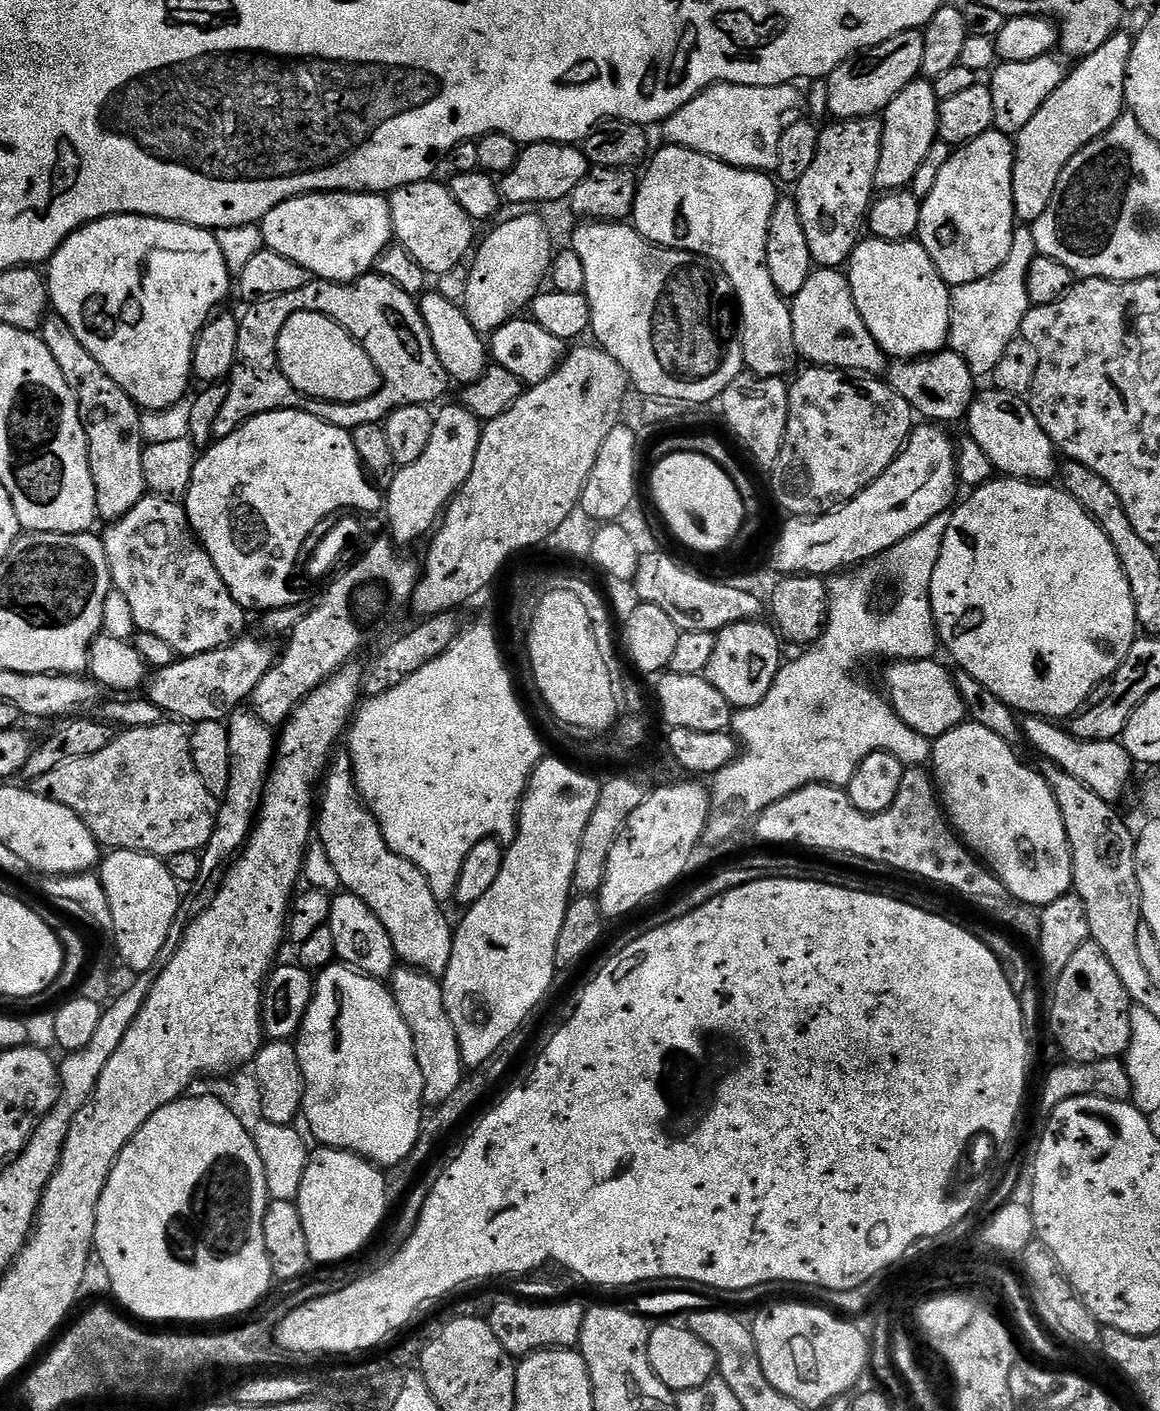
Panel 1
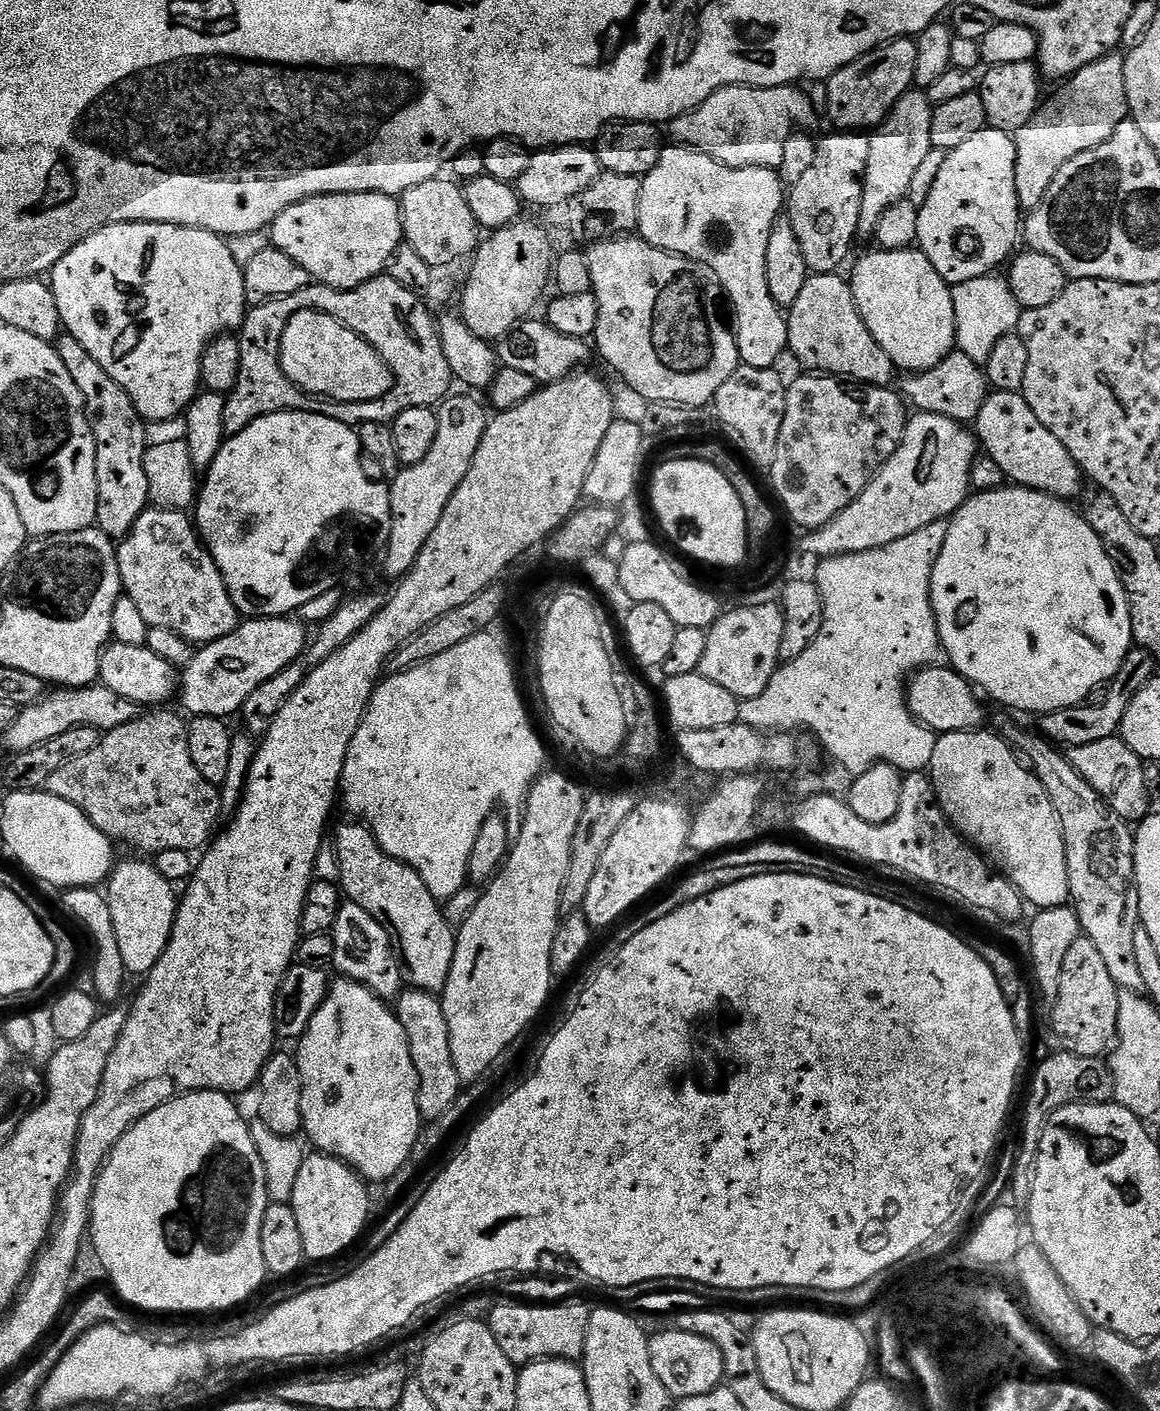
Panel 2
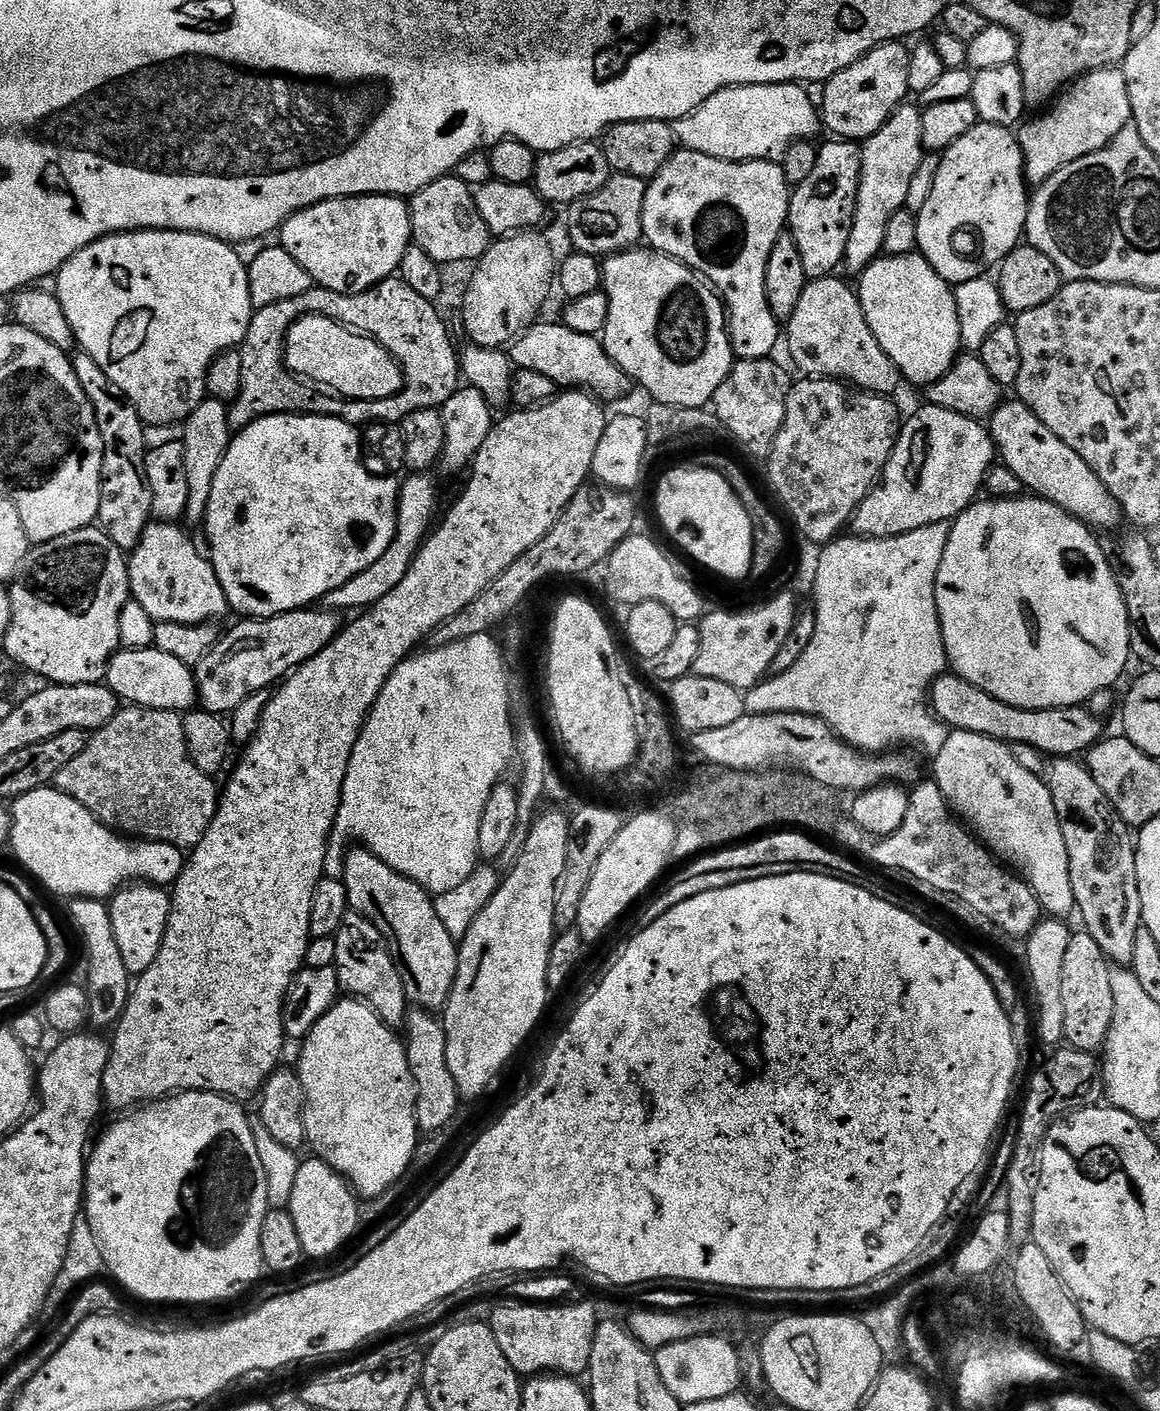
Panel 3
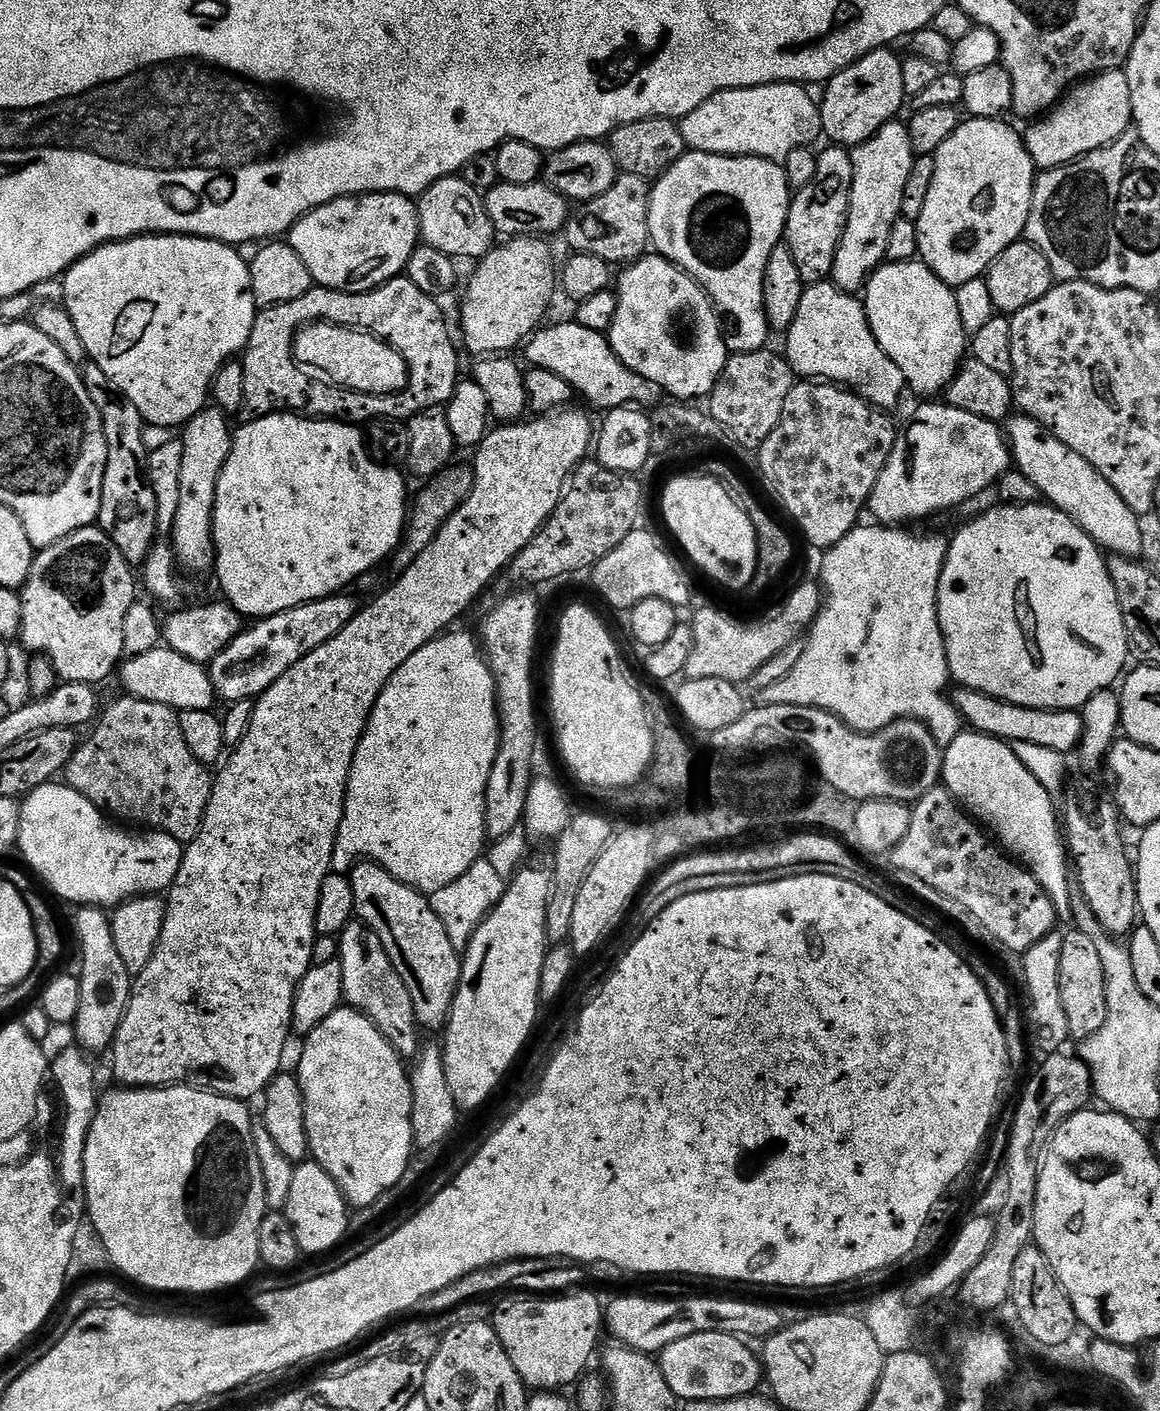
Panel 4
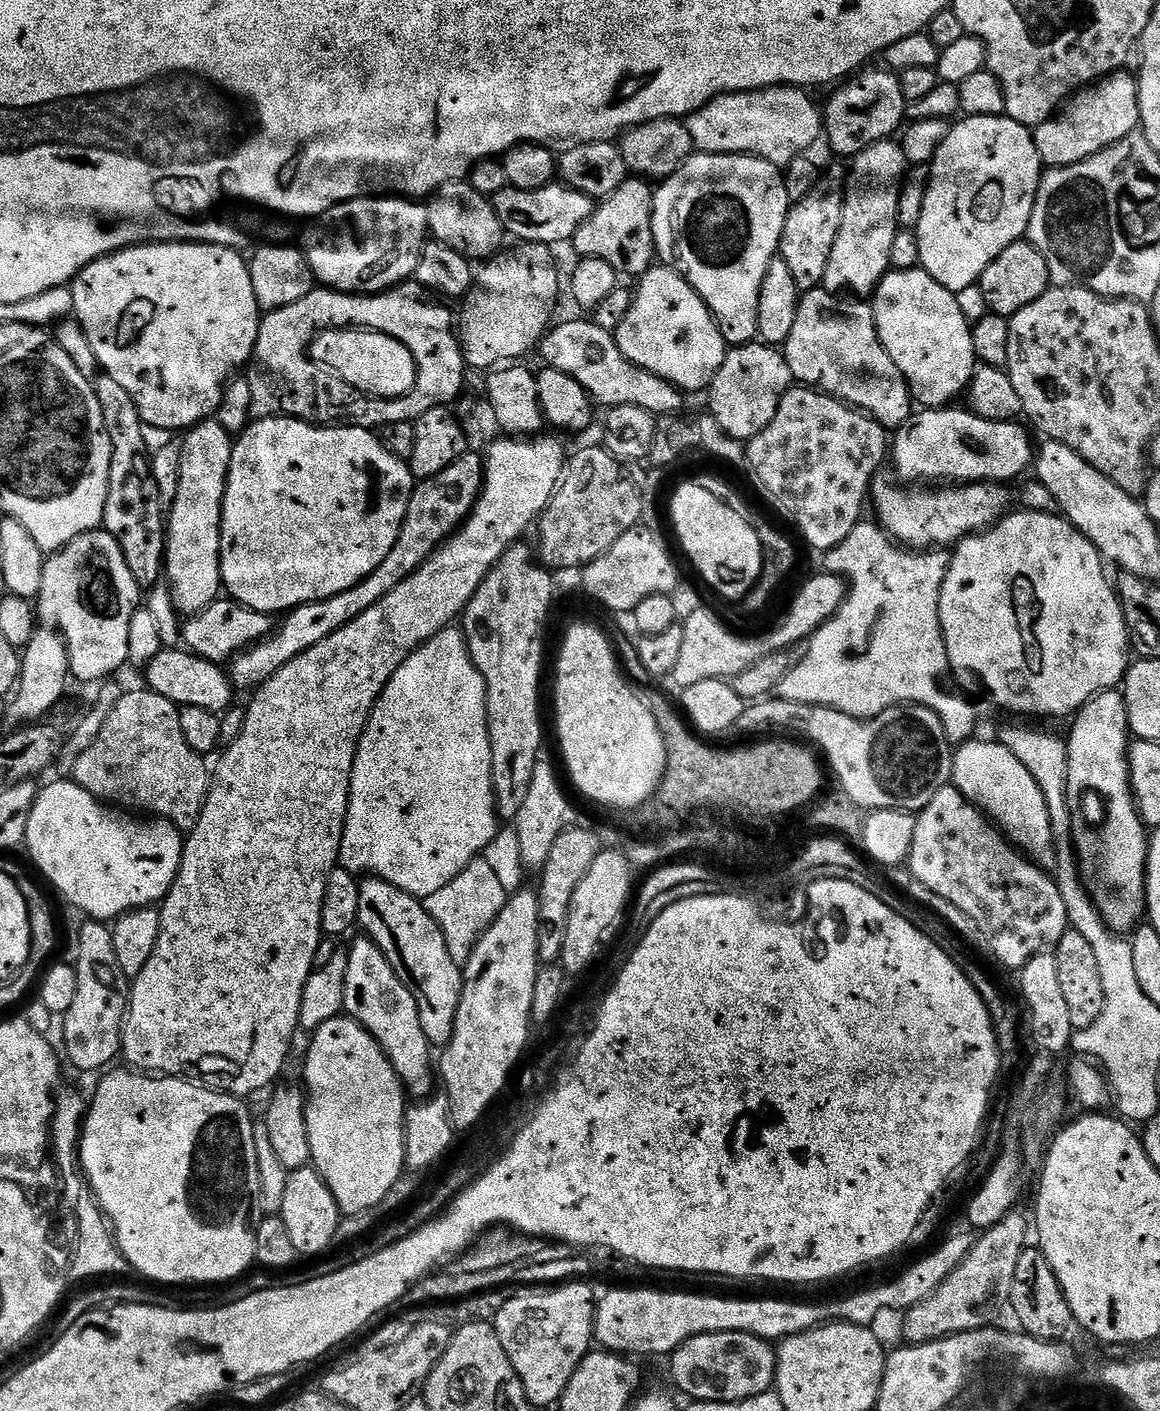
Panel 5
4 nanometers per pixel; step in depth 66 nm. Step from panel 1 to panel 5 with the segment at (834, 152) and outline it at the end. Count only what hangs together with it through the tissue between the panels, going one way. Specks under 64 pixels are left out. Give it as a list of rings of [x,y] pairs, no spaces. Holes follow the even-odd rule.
[[[832,168],[821,175],[820,181],[806,194],[806,198],[795,201],[789,207],[788,217],[780,239],[779,259],[786,262],[790,275],[801,293],[821,287],[826,278],[826,266],[830,262],[830,250],[834,250],[834,238],[838,238],[838,226],[842,226],[845,169]]]

